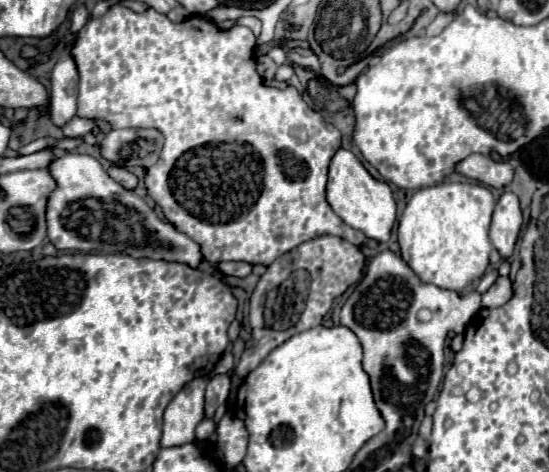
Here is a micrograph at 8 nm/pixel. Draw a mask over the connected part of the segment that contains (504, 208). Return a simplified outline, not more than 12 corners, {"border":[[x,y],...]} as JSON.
{"border":[[505,192],[495,206],[489,238],[503,258],[521,230],[519,198]]}

